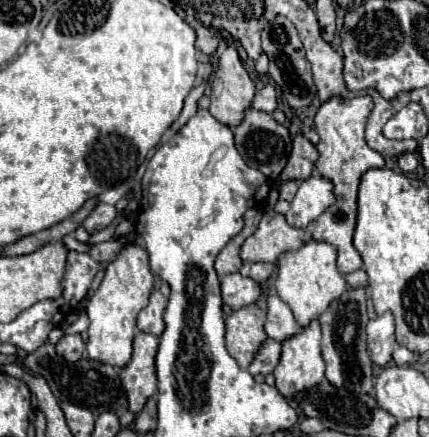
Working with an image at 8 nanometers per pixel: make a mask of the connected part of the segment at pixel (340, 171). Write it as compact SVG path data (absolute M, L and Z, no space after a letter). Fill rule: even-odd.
M369 95L345 99L345 97L331 97L329 101L321 103L321 107L315 113L315 131L319 133L319 159L315 163L321 177L329 179L333 183L333 193L337 201L317 217L311 239L313 241L325 241L337 247L337 267L343 275L355 271L361 267L361 257L357 249L353 247L353 229L355 229L355 215L357 215L357 185L361 175L367 169L383 167L383 157L373 151L365 143L365 123L367 115L373 109L373 101Z

